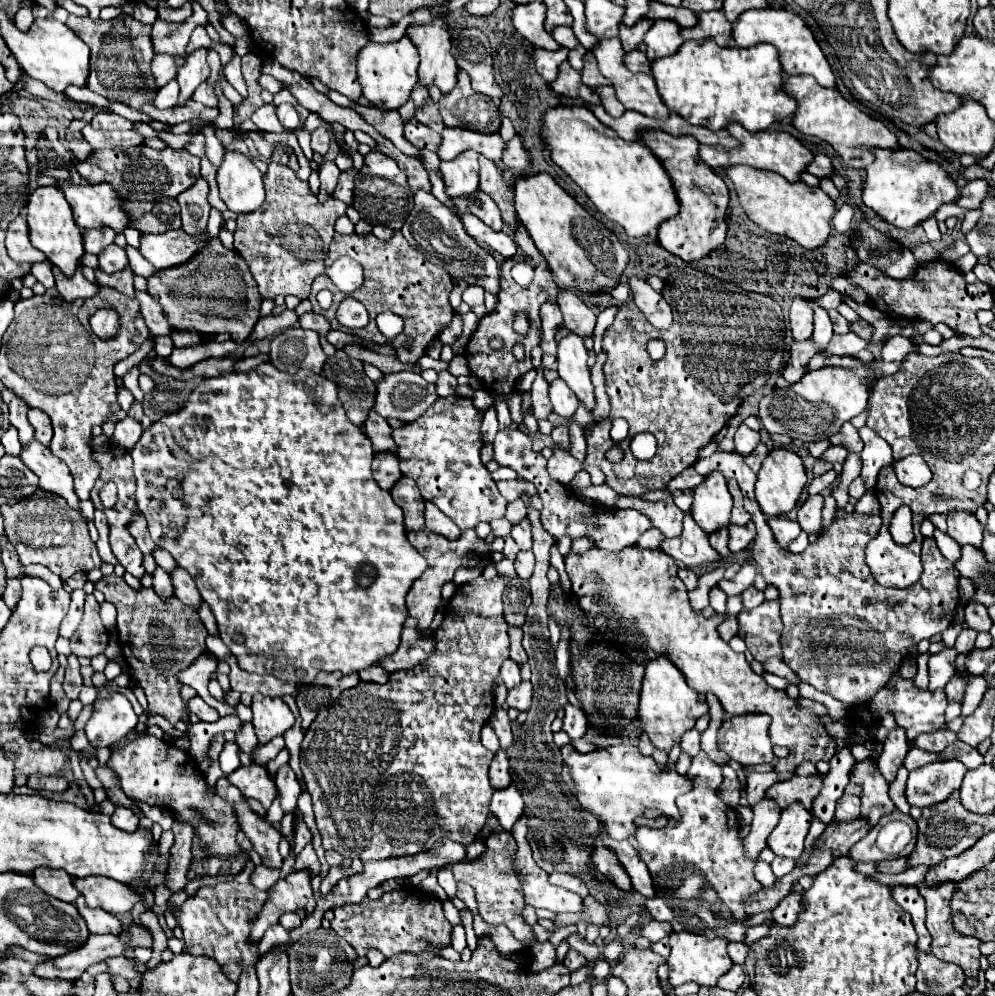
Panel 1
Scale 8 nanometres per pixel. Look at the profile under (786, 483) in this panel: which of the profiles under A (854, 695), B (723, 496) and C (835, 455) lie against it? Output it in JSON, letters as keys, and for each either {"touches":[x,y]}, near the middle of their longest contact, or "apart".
{"A":{"touches":[756,500]},"B":"apart","C":"apart"}

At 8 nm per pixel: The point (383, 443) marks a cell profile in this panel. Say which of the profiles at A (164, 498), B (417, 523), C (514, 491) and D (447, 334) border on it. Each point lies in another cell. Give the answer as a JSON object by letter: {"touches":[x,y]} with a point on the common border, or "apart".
{"A":{"touches":[370,441]},"B":"apart","C":"apart","D":"apart"}

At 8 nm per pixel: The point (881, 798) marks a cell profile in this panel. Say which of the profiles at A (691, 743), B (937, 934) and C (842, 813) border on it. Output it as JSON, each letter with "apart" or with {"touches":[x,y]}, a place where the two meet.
{"A":"apart","B":"apart","C":{"touches":[860,806]}}

